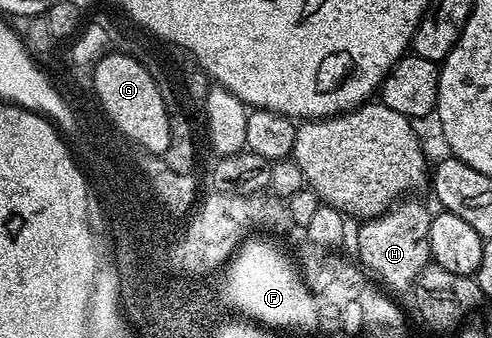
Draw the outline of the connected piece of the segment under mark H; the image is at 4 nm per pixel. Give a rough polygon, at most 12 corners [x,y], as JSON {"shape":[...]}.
{"shape":[[400,199],[360,224],[358,264],[414,286],[431,261],[433,213]]}

